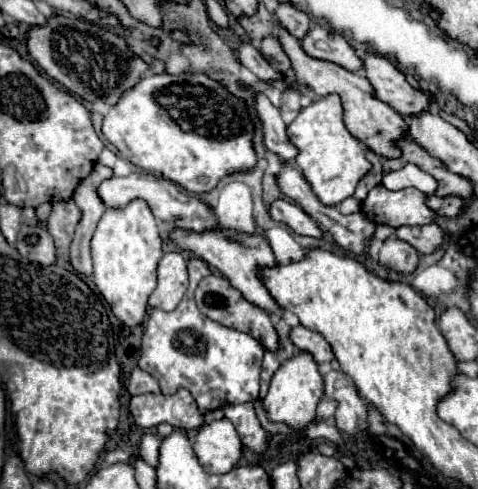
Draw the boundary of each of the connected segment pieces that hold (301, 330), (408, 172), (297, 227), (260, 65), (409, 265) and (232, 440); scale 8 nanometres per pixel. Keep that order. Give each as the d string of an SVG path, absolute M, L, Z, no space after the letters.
M303 325L291 329L291 343L299 351L309 353L317 363L327 363L333 359L333 351L331 351L329 343L319 333L315 333Z
M405 165L399 171L383 175L383 185L391 191L399 191L405 187L417 187L423 193L433 193L437 189L437 181L431 175L423 173L417 165Z
M277 199L269 207L269 215L277 223L289 225L297 235L309 235L309 237L321 237L321 229L315 225L315 221L297 205L285 199Z
M241 43L239 45L239 59L241 59L241 65L245 65L249 71L253 71L261 81L271 83L271 81L281 81L283 79L283 75L277 69L273 69L265 61L265 57L251 43Z
M387 239L379 251L379 265L403 275L411 275L417 269L417 261L417 251L399 239Z
M229 419L211 421L199 427L193 447L199 463L203 463L203 469L211 473L231 471L243 451L241 439Z

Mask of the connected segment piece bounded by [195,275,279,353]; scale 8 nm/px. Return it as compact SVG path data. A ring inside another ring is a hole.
M209 275L205 277L197 291L195 291L195 301L197 301L197 307L199 311L203 311L203 315L207 315L211 321L215 323L221 323L223 327L229 327L229 329L235 329L235 331L243 331L243 333L249 333L251 337L259 339L259 343L263 343L263 347L267 351L275 351L279 349L279 335L271 323L271 317L259 309L257 305L249 303L235 287L231 287L231 283L225 279L225 277L219 277L219 275Z

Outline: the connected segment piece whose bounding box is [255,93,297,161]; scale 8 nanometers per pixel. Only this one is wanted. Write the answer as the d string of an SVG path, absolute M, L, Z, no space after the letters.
M255 93L255 109L263 127L263 143L283 161L293 161L297 147L287 139L287 125L281 119L279 109L265 97L265 93Z

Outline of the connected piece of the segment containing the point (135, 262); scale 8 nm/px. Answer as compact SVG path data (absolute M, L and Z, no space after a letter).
M133 199L121 209L107 209L93 233L91 255L93 255L93 281L105 301L111 305L117 319L129 327L139 325L147 317L147 299L157 285L157 263L163 257L163 239L157 231L157 221L143 199Z

